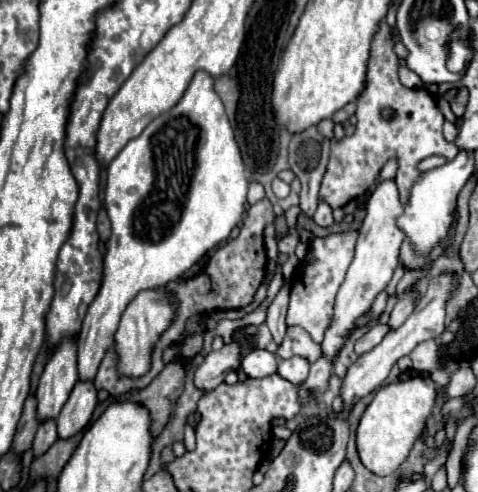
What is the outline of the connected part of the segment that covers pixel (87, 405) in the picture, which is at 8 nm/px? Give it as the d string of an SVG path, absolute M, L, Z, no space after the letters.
M76 382L68 402L64 404L56 426L58 426L58 438L66 440L84 430L92 418L96 406L96 388L94 382Z

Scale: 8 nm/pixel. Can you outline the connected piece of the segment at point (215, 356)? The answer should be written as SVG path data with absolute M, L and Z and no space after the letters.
M236 342L224 344L222 350L212 350L204 362L194 370L194 386L202 392L214 390L224 382L230 370L240 368L240 346Z

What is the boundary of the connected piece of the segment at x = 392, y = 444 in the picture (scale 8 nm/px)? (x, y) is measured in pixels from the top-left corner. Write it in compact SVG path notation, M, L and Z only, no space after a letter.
M410 378L382 386L374 400L364 410L358 430L356 430L356 448L362 464L376 476L388 476L398 470L406 460L412 444L424 430L426 418L432 414L436 400L436 384L430 378Z

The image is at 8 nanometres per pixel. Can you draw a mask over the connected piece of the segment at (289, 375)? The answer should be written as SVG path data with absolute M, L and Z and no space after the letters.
M292 356L288 360L280 360L280 366L278 366L278 374L294 384L304 382L308 372L310 372L310 362L304 360L304 356Z

